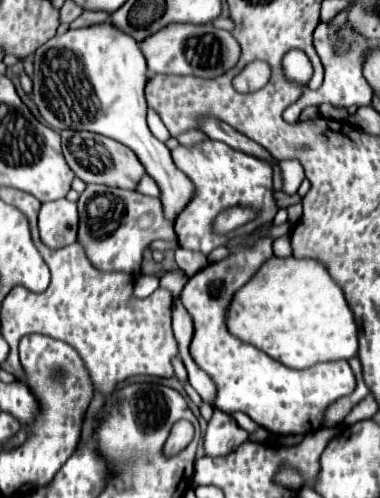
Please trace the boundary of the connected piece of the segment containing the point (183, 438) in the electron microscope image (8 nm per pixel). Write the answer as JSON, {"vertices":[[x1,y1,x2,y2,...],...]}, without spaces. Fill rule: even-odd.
{"vertices":[[180,420,176,422,170,431,170,436,164,444,164,456,176,456,178,452,182,452,190,440,194,436,194,426,188,420]]}

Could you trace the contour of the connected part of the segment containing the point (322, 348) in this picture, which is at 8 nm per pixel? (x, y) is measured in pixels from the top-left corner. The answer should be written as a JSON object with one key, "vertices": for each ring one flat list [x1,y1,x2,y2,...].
{"vertices":[[272,256,258,272,254,280,248,280,230,302,226,310,226,328,242,342,252,344,266,352,270,358,290,366,290,368,310,368,318,362,328,360,348,360,358,356,358,326,344,300,344,292,330,278,328,270,316,260,296,260,296,258,276,258]]}

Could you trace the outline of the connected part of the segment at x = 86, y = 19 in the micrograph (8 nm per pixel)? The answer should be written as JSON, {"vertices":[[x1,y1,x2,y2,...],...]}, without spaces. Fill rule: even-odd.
{"vertices":[[84,10,82,16,78,16,78,20,74,20,70,24,70,28,84,28,84,26,94,26,94,24,102,24,108,20,110,14,106,12,92,12,92,10]]}

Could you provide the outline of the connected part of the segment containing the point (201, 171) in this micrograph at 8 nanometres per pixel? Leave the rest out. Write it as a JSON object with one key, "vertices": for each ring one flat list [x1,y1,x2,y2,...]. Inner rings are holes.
{"vertices":[[208,140,204,144,196,146,178,146,172,150,172,158,176,166,196,184,196,196,186,206,186,210,178,216,174,222,174,230,178,236,178,244,188,250,198,250,204,254,210,254,214,248,224,246,232,236,251,234,257,228,268,222,273,222,274,214,278,212,276,200,272,196,272,166,260,158,248,156,240,150,230,148,228,144],[232,206,244,206,244,208,256,208,258,218,254,218,250,224,244,224,242,228,230,232,232,236,218,236,212,228,214,218]]}

